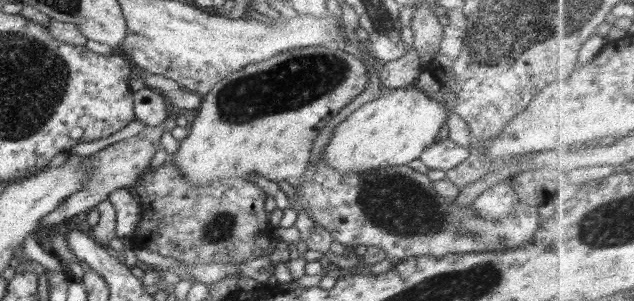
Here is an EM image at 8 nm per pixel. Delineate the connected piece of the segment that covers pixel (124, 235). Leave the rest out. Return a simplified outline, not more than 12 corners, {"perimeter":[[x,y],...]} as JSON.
{"perimeter":[[132,189],[114,190],[116,237],[134,249],[141,205]]}

